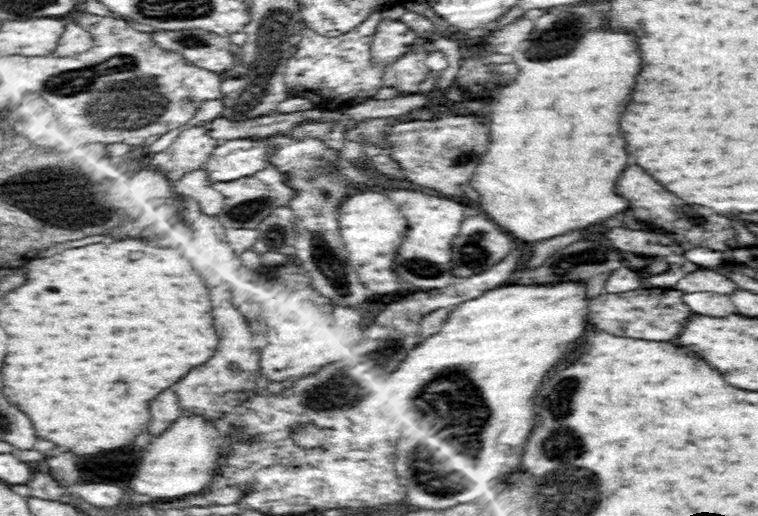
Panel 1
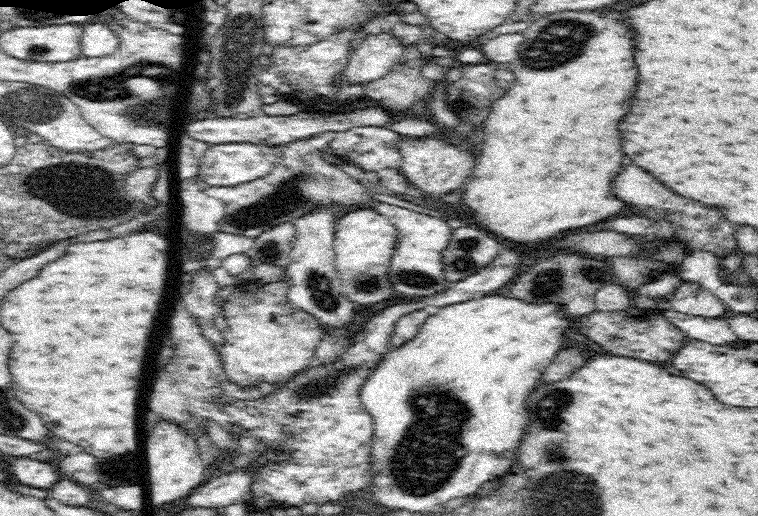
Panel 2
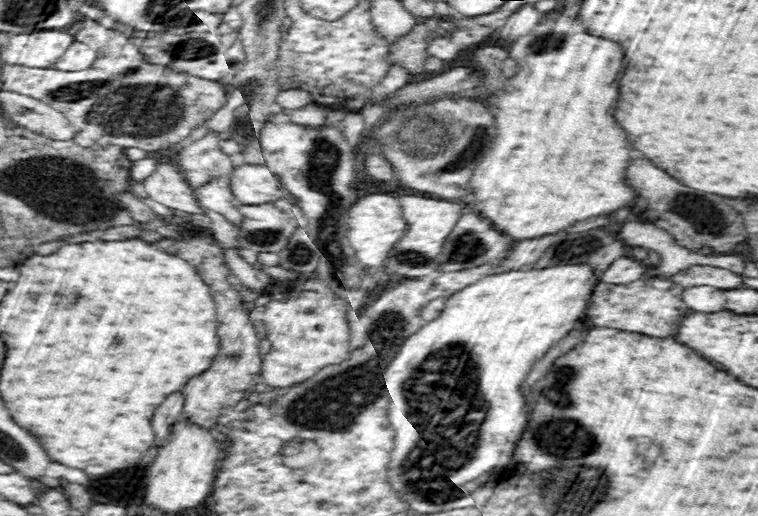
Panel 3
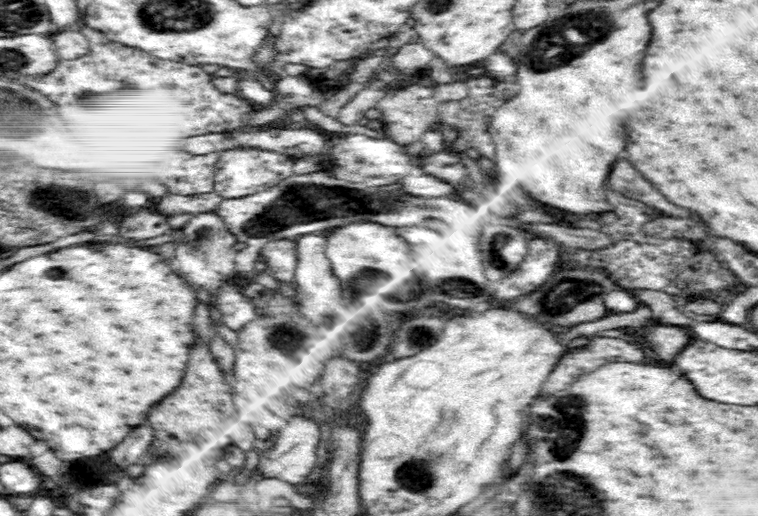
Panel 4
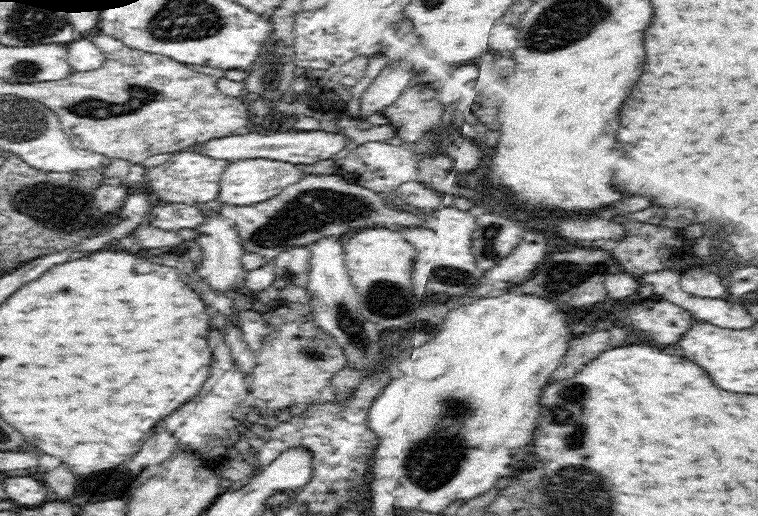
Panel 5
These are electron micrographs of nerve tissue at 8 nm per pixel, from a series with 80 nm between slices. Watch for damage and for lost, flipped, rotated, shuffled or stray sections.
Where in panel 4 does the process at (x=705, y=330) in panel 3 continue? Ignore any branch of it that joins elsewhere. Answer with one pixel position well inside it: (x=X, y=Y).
(x=744, y=380)

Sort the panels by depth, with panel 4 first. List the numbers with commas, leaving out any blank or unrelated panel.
4, 5, 2, 1, 3

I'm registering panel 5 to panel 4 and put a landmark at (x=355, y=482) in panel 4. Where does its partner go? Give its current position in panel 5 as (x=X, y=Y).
(x=358, y=500)

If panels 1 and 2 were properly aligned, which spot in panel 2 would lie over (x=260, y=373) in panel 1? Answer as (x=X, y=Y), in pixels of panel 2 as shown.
(x=227, y=372)

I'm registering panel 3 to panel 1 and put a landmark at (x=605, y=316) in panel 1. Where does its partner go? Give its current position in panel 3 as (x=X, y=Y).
(x=596, y=310)

